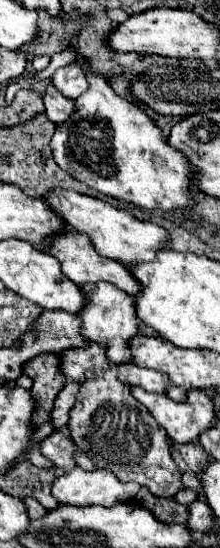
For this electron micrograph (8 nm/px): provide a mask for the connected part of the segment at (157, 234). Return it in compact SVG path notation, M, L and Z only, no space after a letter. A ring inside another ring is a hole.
M63 190L61 196L47 192L43 200L49 204L49 208L59 214L59 218L69 224L79 234L87 234L93 242L95 250L105 258L115 258L117 262L151 262L155 258L155 252L161 248L163 242L167 242L167 232L153 224L153 222L141 222L133 218L131 214L113 208L111 204L91 198L87 194L79 194L75 190Z

